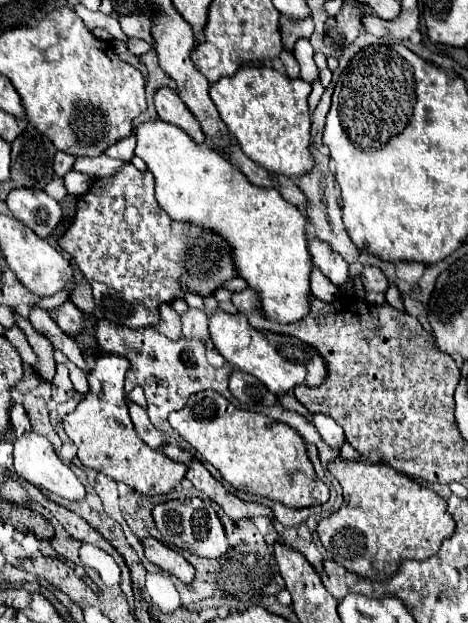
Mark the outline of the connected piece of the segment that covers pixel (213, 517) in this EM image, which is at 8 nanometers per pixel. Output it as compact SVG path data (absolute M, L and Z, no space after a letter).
M173 499L167 503L159 503L151 511L153 521L163 537L163 543L167 543L173 549L179 551L189 551L197 557L207 557L207 559L219 559L227 553L227 537L223 531L223 525L209 501L201 499Z

